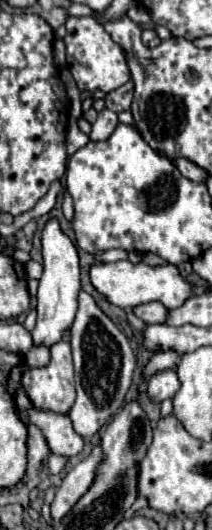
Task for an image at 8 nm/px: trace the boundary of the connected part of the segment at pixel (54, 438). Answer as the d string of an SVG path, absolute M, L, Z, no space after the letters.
M33 405L27 411L21 411L17 407L17 413L25 425L35 425L41 429L51 453L69 459L83 451L83 439L79 433L75 433L67 415L53 413L53 411L41 411Z

